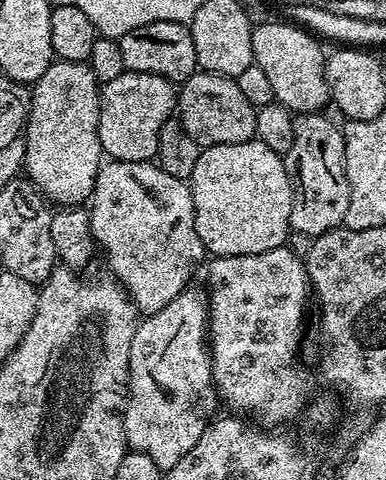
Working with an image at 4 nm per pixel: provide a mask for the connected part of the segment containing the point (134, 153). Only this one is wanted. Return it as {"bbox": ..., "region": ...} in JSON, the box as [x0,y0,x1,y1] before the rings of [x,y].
{"bbox":[99,71,175,162],"region":[[[123,71],[117,78],[103,85],[99,92],[99,142],[101,151],[109,160],[123,162],[149,162],[156,157],[159,130],[163,122],[175,112],[175,84],[159,78],[159,74]]]}

